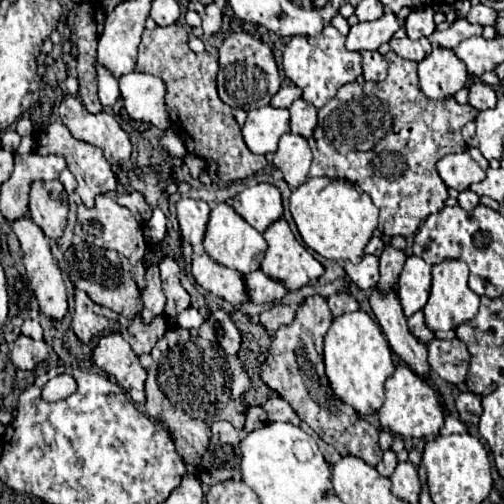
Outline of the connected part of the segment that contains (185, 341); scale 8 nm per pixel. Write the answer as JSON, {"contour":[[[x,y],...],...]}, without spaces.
{"contour":[[[187,329],[167,331],[163,335],[163,339],[159,339],[157,345],[153,347],[151,357],[153,357],[153,367],[147,371],[149,377],[147,377],[147,383],[145,383],[147,415],[151,419],[161,421],[169,429],[169,433],[175,441],[177,453],[185,459],[185,463],[197,467],[201,463],[203,453],[209,447],[211,425],[215,421],[225,419],[231,425],[235,425],[237,429],[243,429],[247,407],[243,405],[241,399],[243,399],[245,391],[251,387],[251,379],[249,379],[249,375],[247,375],[247,371],[245,371],[245,367],[243,367],[243,363],[237,355],[227,355],[221,345],[215,345],[213,341],[203,341],[199,337],[193,337]]]}

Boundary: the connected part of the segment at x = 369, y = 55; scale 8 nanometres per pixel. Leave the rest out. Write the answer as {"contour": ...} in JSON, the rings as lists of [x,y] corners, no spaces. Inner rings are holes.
{"contour":[[[363,51],[361,57],[365,81],[383,81],[387,77],[387,61],[379,51]]]}

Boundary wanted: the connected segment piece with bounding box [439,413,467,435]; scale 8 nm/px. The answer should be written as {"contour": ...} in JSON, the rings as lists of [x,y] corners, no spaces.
{"contour":[[[447,413],[445,425],[443,425],[443,429],[439,431],[439,435],[451,435],[451,433],[467,433],[467,427],[465,427],[465,423],[461,423],[459,419],[453,419],[453,417]]]}

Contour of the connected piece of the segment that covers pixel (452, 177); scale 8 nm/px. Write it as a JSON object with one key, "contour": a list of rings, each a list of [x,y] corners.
{"contour":[[[467,151],[443,157],[437,163],[437,171],[445,181],[445,185],[457,191],[463,191],[471,183],[479,183],[485,179],[485,171],[473,161],[473,157]]]}

